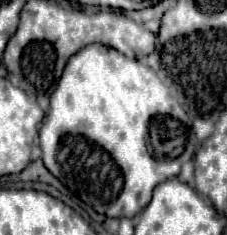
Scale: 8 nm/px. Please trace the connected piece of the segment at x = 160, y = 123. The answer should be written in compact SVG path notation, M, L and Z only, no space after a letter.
M97 43L87 45L69 59L65 73L51 95L51 107L39 129L39 141L43 163L69 191L97 213L127 219L141 213L151 201L153 187L169 177L177 177L197 149L197 141L191 133L191 119L157 73L151 67Z

